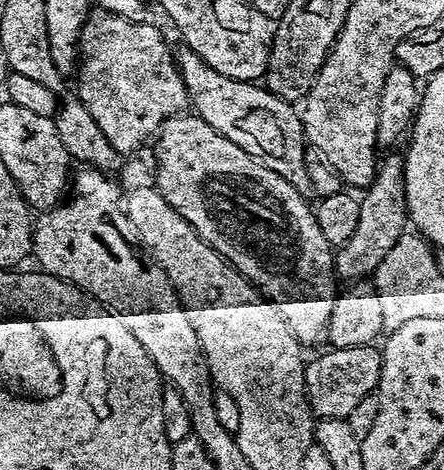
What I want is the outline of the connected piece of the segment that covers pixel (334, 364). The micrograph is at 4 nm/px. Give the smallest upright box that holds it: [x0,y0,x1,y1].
[305,345,382,419]

